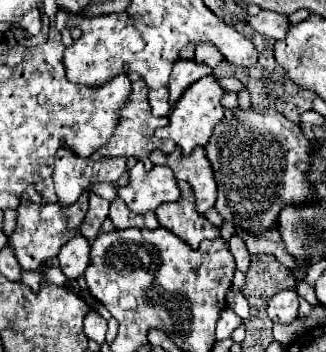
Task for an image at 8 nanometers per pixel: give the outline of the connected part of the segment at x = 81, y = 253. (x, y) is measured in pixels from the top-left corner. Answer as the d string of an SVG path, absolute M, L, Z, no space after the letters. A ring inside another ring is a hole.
M75 236L73 240L69 240L69 244L65 244L59 252L59 268L63 270L63 274L69 280L77 280L79 276L85 274L85 268L89 266L89 242L83 240L83 236Z

